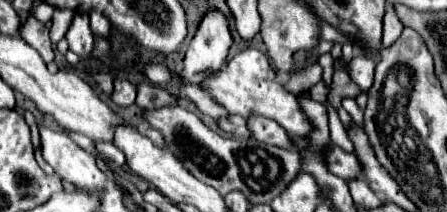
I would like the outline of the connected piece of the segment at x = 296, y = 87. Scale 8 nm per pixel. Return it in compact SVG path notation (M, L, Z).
M319 63L308 66L302 72L293 74L285 88L297 97L318 83L322 79L322 73L323 70Z

